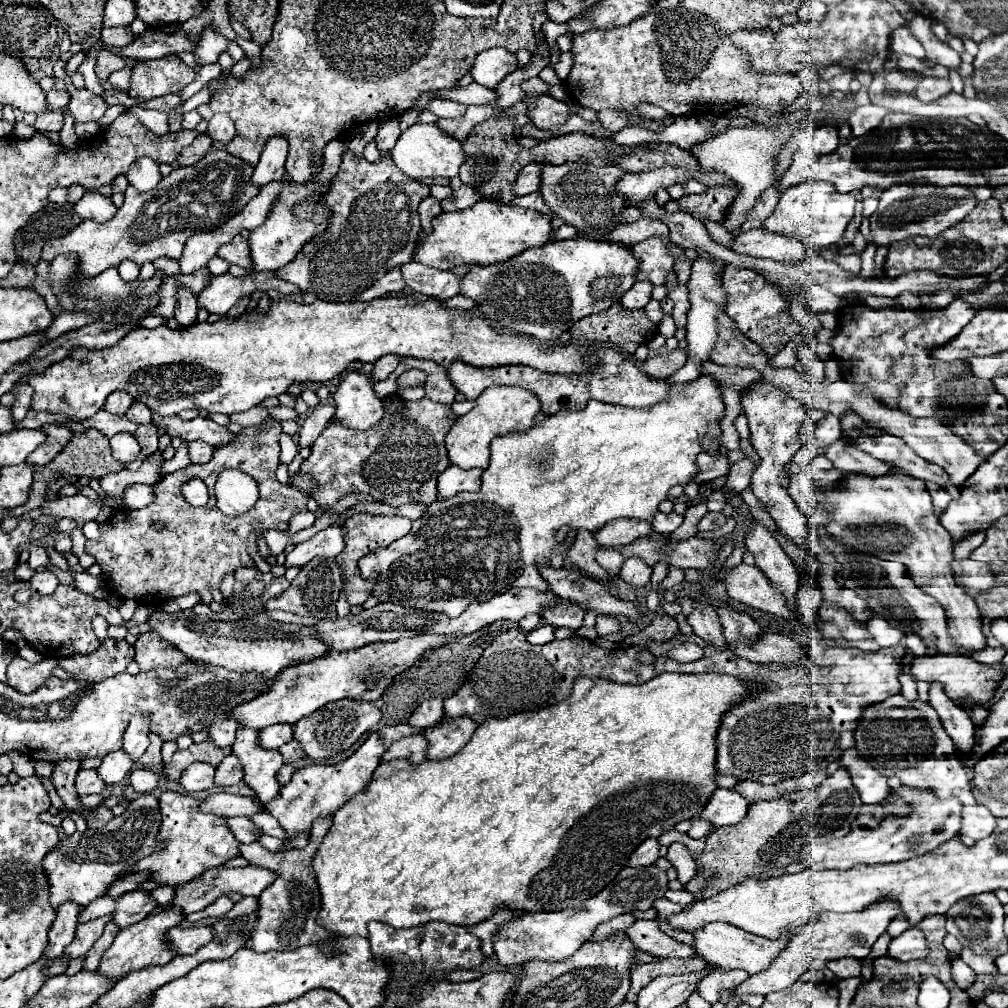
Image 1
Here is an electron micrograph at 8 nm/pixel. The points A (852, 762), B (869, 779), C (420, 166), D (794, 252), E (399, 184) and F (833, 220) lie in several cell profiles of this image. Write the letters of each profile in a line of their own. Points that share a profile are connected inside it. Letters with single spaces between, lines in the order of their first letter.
A B
C
D
E
F

